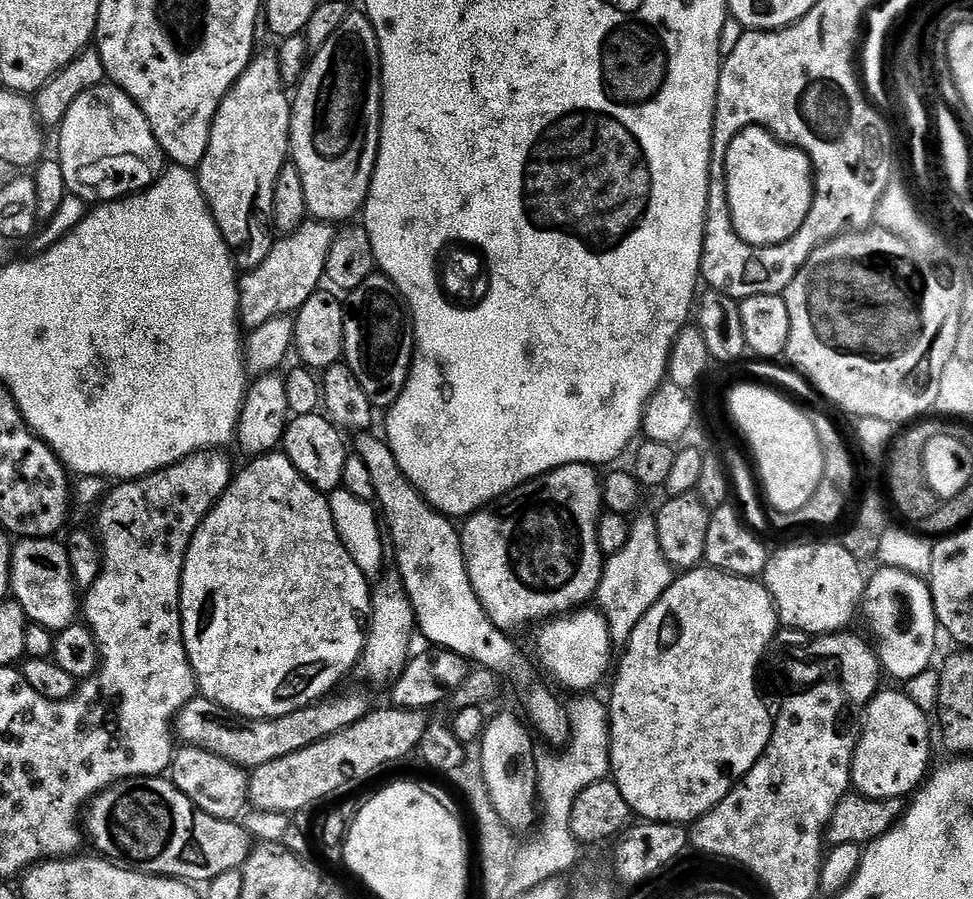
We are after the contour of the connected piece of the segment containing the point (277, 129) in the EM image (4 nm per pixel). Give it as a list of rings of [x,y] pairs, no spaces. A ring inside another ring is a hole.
[[[262,50],[262,58],[253,55],[254,70],[245,70],[235,86],[226,94],[226,98],[220,103],[220,109],[216,111],[216,117],[212,123],[212,133],[210,134],[210,142],[206,154],[202,158],[202,162],[198,165],[198,179],[200,181],[200,189],[208,203],[208,209],[212,212],[212,217],[216,219],[216,224],[220,228],[221,234],[224,236],[224,242],[228,245],[237,269],[243,270],[245,273],[253,272],[258,266],[262,266],[262,262],[270,254],[274,243],[274,229],[272,219],[272,203],[274,202],[274,186],[278,174],[284,169],[284,165],[290,156],[290,137],[292,135],[292,101],[290,99],[289,89],[286,87],[284,80],[280,77],[280,70],[268,70],[272,66],[266,66],[266,50]]]

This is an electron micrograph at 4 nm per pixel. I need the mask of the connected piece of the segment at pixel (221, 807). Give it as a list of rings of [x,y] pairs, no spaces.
[[[191,746],[177,747],[172,757],[170,779],[175,788],[182,790],[182,794],[190,798],[193,808],[205,811],[216,819],[235,821],[249,807],[247,806],[250,804],[249,773],[210,750]]]

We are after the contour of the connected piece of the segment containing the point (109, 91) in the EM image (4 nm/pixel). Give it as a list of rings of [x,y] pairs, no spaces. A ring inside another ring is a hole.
[[[105,82],[78,94],[74,98],[74,106],[66,110],[66,118],[58,125],[60,132],[60,153],[58,159],[62,166],[62,178],[69,193],[82,198],[89,205],[99,206],[125,196],[143,192],[145,188],[152,187],[166,171],[166,157],[160,144],[154,138],[154,130],[150,130],[150,122],[146,114],[126,94],[111,82]]]

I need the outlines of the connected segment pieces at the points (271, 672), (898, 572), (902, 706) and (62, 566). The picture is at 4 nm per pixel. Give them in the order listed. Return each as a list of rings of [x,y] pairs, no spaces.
[[[273,450],[267,454],[257,455],[244,469],[237,471],[232,477],[232,483],[228,485],[228,489],[222,494],[220,500],[209,511],[208,516],[198,526],[198,530],[194,534],[194,538],[188,547],[188,553],[184,559],[184,569],[182,570],[182,582],[180,583],[180,617],[182,618],[182,634],[184,635],[184,645],[186,646],[186,654],[188,661],[192,663],[192,673],[196,676],[196,683],[199,691],[202,693],[203,699],[213,700],[217,709],[233,712],[233,717],[243,718],[244,720],[273,720],[279,716],[285,716],[291,712],[297,712],[309,704],[317,703],[329,695],[328,692],[348,671],[355,669],[361,663],[364,655],[364,641],[366,639],[366,621],[369,619],[372,610],[372,595],[369,577],[358,566],[358,562],[354,562],[354,558],[350,554],[350,550],[346,550],[346,546],[342,542],[342,538],[338,534],[338,530],[334,526],[334,514],[332,513],[332,505],[329,497],[314,487],[310,482],[306,482],[306,478],[302,478],[302,474],[298,474],[298,470],[290,462],[290,458],[284,455],[283,451]]]
[[[880,566],[877,569],[866,580],[862,616],[868,619],[881,669],[896,680],[912,680],[931,666],[932,655],[938,644],[940,627],[932,601],[932,590],[923,575],[901,568]]]
[[[881,690],[876,693],[874,699],[868,703],[868,707],[862,713],[862,727],[858,732],[856,742],[856,753],[852,759],[852,783],[851,787],[855,789],[859,795],[868,797],[869,800],[900,800],[907,797],[909,794],[915,793],[917,789],[923,785],[926,777],[929,775],[930,767],[928,768],[928,759],[932,756],[932,732],[928,729],[928,716],[907,696],[904,692],[887,692]]]
[[[20,538],[12,549],[11,595],[20,603],[29,621],[37,628],[46,628],[55,634],[70,626],[78,616],[78,589],[72,577],[67,547],[55,544],[52,538],[29,540]]]

